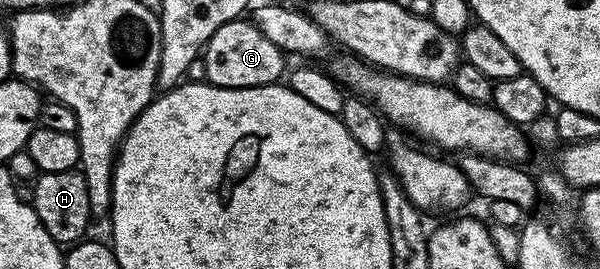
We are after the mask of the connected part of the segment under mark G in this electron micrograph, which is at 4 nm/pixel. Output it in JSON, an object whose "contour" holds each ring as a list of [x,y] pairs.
{"contour":[[[239,17],[220,25],[220,29],[216,29],[216,33],[212,33],[200,58],[206,74],[205,82],[211,83],[214,87],[231,87],[232,89],[268,87],[277,84],[281,80],[278,78],[281,77],[282,70],[284,70],[283,75],[287,70],[286,60],[288,60],[284,52],[274,45],[253,21],[246,17]]]}

